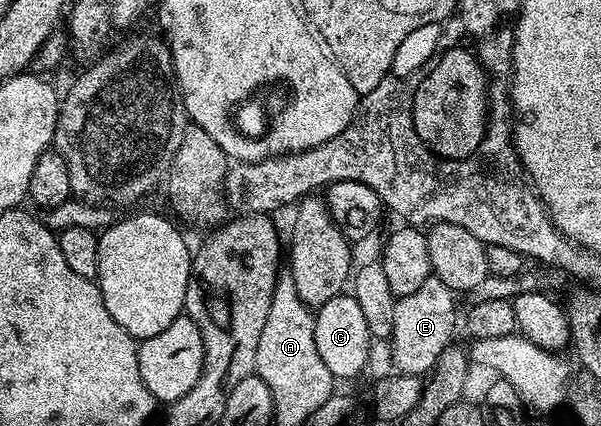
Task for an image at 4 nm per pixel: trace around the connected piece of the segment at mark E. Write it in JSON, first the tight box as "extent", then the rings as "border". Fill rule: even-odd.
{"extent":[388,275,454,374],"border":[[[433,275],[424,283],[424,287],[420,287],[420,291],[412,291],[412,295],[397,298],[388,348],[399,374],[429,374],[433,370],[453,338],[450,336],[454,333],[454,300],[454,290]]]}

